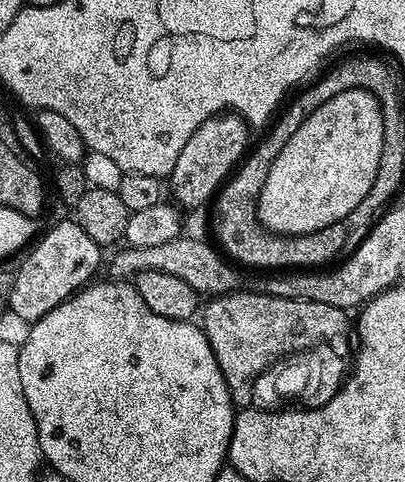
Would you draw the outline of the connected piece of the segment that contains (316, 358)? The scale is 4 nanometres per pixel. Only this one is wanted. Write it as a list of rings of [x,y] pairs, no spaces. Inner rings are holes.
[[[327,349],[301,351],[298,355],[288,355],[278,359],[276,363],[269,365],[255,378],[255,382],[251,385],[251,402],[259,409],[283,409],[288,405],[298,405],[303,409],[320,407],[328,403],[330,399],[339,392],[340,387],[343,385],[344,378],[345,367],[343,371],[342,361],[327,352]]]

